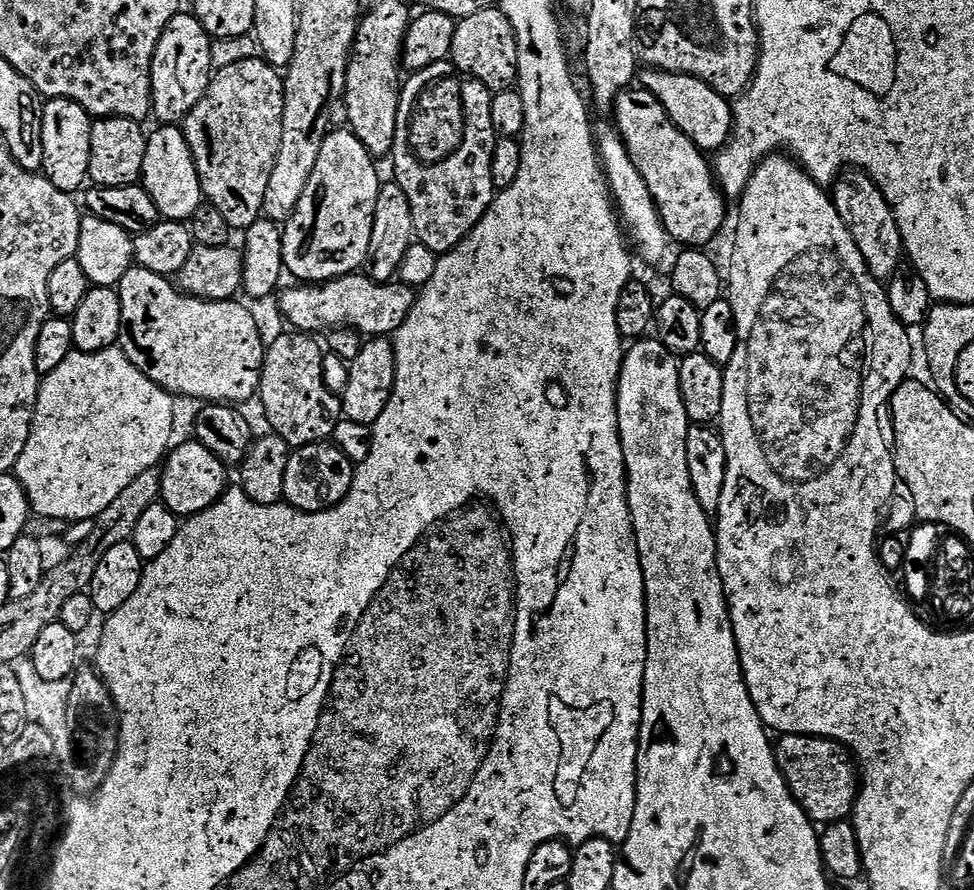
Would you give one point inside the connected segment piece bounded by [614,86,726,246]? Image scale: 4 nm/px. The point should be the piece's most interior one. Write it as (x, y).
(691, 205)

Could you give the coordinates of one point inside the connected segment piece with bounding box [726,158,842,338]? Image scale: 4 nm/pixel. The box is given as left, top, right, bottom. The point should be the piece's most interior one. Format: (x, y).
(782, 211)

